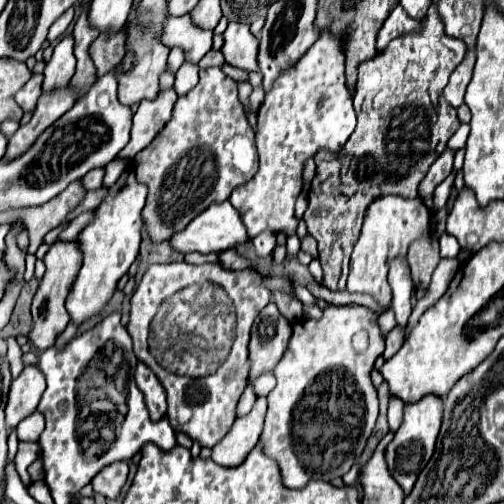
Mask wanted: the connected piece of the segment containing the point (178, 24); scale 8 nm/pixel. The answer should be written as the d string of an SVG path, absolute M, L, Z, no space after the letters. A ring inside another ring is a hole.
M169 16L163 22L163 32L159 40L165 42L165 46L169 48L181 46L187 60L197 64L213 46L213 32L199 32L199 28L191 28L191 24L187 24L187 16Z

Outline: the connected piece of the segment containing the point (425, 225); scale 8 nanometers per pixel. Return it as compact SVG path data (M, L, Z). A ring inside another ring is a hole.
M381 196L377 198L365 214L361 236L355 244L353 256L351 256L351 274L347 280L349 292L361 292L373 296L383 308L389 306L391 294L387 284L387 264L395 256L405 256L409 244L423 236L423 232L429 232L431 228L431 212L427 212L421 198L409 200L401 196Z

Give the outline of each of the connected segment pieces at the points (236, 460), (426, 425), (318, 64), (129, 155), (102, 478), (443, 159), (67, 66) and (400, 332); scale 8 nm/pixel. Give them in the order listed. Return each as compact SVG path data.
M259 398L251 414L235 420L233 430L227 432L225 440L213 448L211 452L213 462L225 468L235 468L245 462L247 454L253 450L253 446L259 440L259 432L263 430L263 420L267 412L265 402L267 402L265 398Z
M427 396L427 400L421 400L419 404L405 404L403 424L397 430L397 434L391 440L387 454L385 454L387 464L389 464L389 472L397 480L397 484L405 490L405 494L411 494L419 472L425 468L425 464L433 456L441 416L443 416L443 404L441 404L441 400L435 400L435 396Z
M323 30L321 36L315 40L315 44L301 56L291 68L287 68L271 86L269 92L265 92L265 100L259 108L259 120L257 120L257 150L259 150L259 170L257 174L243 186L235 188L229 202L239 210L243 224L251 238L255 238L263 230L271 232L285 232L287 236L295 234L297 230L297 218L295 218L295 200L301 192L303 180L301 170L303 164L315 156L317 150L327 148L337 152L343 148L343 144L349 140L349 136L355 130L355 110L353 110L353 92L347 88L345 82L345 42L341 38L335 38L329 30Z
M175 88L161 90L157 100L151 100L151 102L143 100L143 104L139 104L133 116L131 140L115 158L125 160L127 164L133 162L133 156L137 156L143 148L147 148L151 140L161 132L161 128L171 120L175 100L177 100Z
M119 462L119 464L109 464L107 468L103 468L103 472L99 472L99 476L95 476L95 480L91 482L93 490L109 500L117 500L119 492L127 480L127 462Z
M447 148L443 152L443 156L439 156L439 160L435 160L435 164L429 168L427 176L421 180L419 184L419 192L421 196L431 196L433 190L453 172L453 152Z
M65 36L53 50L53 58L45 66L43 92L63 88L75 74L75 56L73 56L73 36Z
M397 326L386 335L385 350L383 353L385 360L389 360L403 346L403 340L405 340L405 328Z

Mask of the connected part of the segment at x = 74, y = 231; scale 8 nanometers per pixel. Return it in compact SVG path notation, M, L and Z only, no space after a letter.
M83 212L83 214L79 214L75 220L71 220L71 222L65 226L65 230L59 234L57 240L63 240L63 242L67 242L67 240L75 240L75 236L79 236L79 232L83 230L83 224L87 224L89 218L91 218L91 212Z

